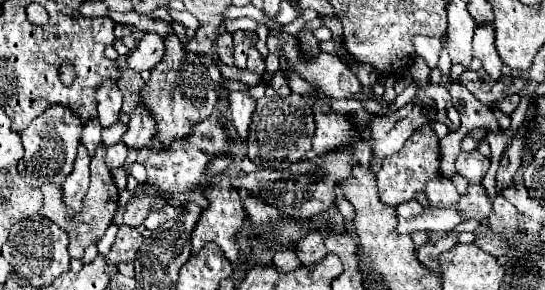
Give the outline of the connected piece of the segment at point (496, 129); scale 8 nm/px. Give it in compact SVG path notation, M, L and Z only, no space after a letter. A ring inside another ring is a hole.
M451 83L449 87L453 107L461 115L461 127L463 129L485 129L487 133L501 133L503 129L499 127L497 117L489 107L485 107L475 95L467 91L465 85L461 83Z

